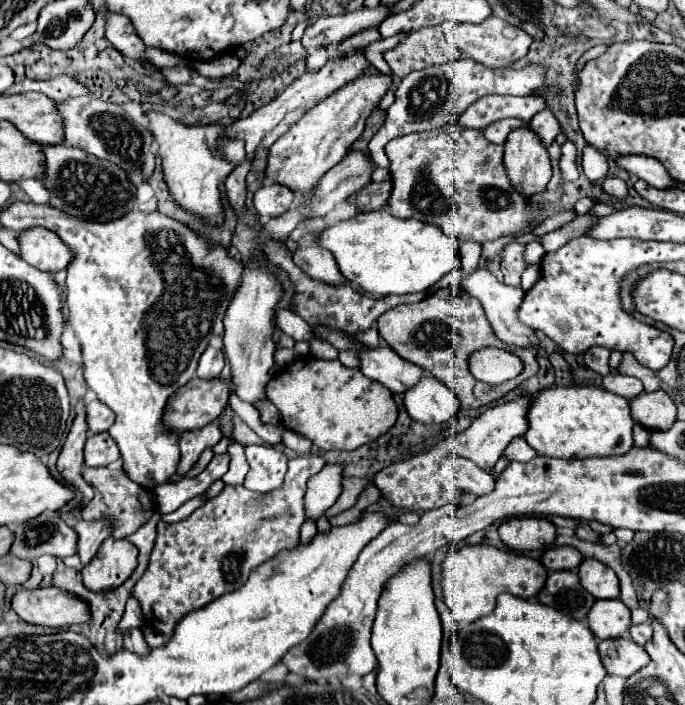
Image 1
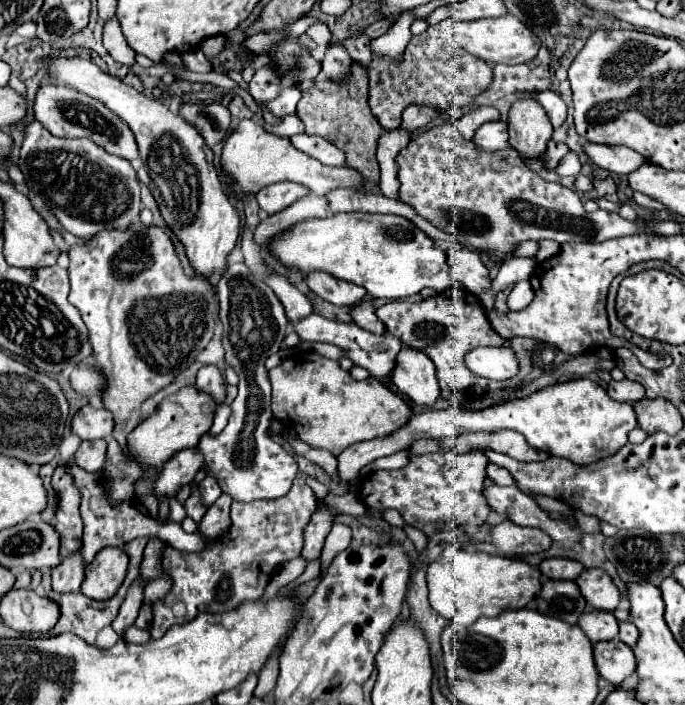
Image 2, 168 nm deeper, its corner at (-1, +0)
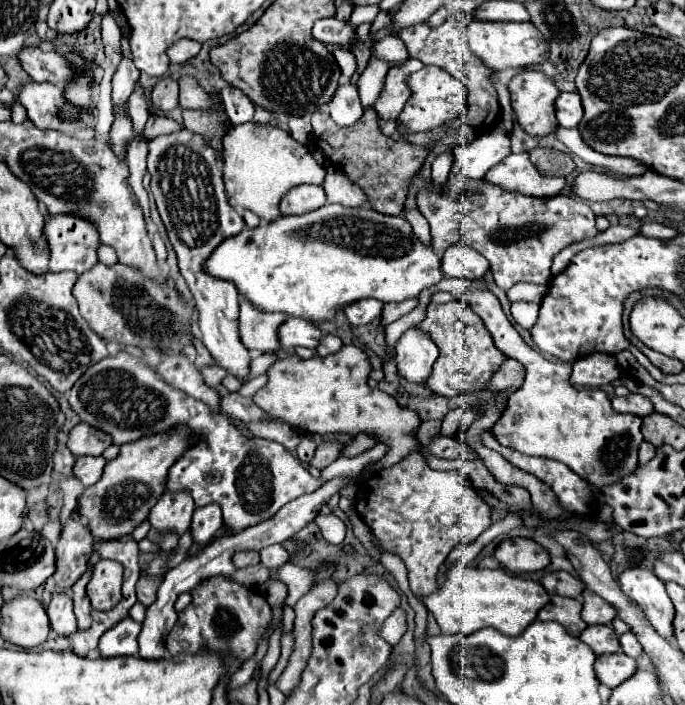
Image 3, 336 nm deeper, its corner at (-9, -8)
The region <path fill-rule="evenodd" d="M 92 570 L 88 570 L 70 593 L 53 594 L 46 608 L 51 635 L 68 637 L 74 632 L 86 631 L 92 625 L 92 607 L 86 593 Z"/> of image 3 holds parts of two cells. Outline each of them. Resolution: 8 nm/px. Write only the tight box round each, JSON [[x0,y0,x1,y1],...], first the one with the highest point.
[[70,570,92,631],[46,593,78,637]]

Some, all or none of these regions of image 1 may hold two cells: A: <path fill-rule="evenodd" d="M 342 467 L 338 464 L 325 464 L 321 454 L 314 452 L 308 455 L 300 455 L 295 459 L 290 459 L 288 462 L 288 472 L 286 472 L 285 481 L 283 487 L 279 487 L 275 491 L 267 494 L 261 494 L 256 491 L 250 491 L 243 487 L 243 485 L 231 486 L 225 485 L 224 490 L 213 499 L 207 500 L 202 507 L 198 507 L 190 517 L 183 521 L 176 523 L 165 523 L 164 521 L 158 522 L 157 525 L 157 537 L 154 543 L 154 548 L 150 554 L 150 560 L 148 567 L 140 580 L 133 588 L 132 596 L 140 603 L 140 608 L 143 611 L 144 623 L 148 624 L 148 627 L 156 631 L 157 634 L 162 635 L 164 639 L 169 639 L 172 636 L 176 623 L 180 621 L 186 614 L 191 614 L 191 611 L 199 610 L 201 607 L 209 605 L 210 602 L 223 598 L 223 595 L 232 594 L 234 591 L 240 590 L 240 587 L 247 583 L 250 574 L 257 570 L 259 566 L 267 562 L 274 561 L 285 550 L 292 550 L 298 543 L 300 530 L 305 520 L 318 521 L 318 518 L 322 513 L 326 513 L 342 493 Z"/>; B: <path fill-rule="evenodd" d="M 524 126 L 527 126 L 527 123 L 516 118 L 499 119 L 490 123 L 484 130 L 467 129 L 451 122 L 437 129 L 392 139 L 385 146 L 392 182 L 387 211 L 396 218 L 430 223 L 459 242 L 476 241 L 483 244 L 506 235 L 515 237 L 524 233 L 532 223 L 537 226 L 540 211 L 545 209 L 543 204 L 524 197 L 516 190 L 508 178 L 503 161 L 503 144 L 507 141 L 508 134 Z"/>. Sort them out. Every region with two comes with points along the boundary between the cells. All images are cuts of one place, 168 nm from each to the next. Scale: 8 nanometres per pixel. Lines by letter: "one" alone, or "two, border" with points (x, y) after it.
A: two, border (325, 466), (306, 482), (306, 490), (303, 496), (305, 519)
B: two, border (483, 130), (482, 133), (486, 139), (502, 145)

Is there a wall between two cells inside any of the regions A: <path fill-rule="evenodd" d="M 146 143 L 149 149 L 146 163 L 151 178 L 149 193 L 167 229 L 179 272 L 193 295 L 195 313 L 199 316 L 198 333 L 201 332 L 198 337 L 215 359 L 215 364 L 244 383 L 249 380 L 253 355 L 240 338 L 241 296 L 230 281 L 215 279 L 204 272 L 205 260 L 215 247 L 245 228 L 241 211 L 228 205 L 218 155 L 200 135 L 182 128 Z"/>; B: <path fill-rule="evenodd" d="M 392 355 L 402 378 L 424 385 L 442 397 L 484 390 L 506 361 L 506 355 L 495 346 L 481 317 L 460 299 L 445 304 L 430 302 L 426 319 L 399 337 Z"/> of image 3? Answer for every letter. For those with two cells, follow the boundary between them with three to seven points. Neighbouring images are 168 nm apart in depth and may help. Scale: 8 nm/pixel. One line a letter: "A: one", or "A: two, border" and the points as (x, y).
A: one
B: two, border (416, 326), (429, 336), (438, 350), (431, 373), (424, 384)

